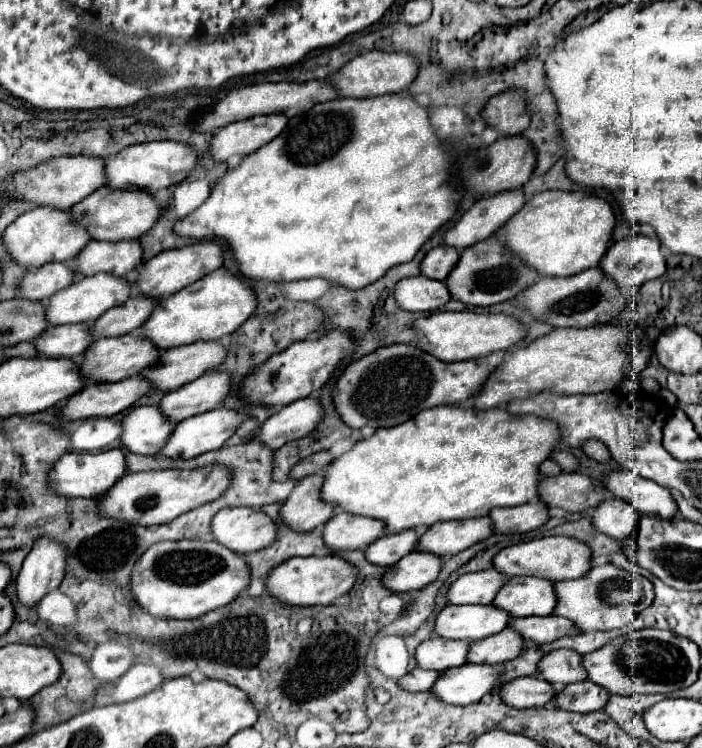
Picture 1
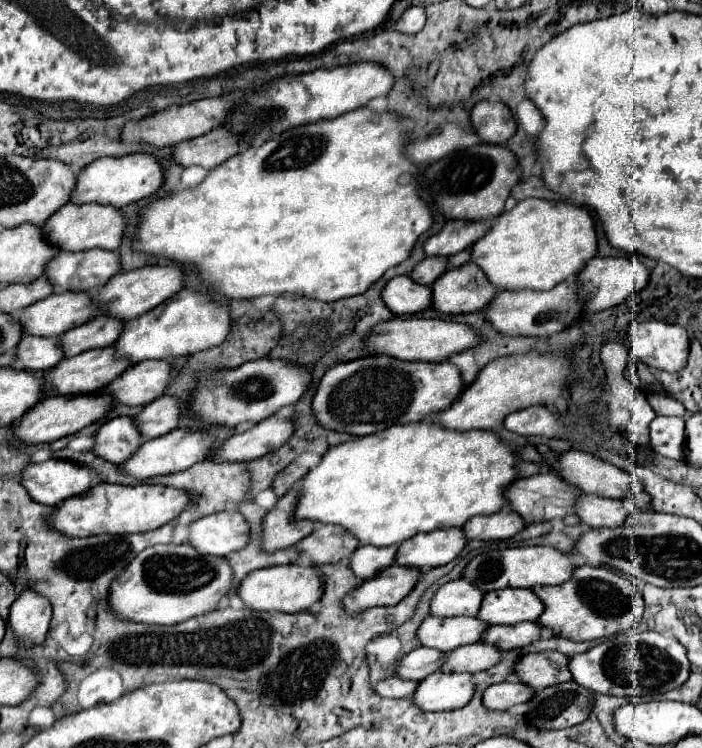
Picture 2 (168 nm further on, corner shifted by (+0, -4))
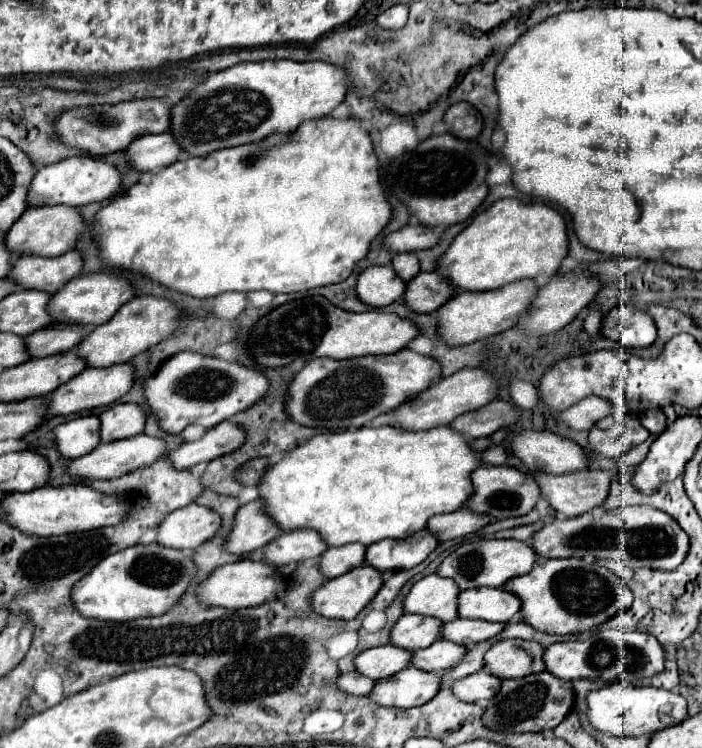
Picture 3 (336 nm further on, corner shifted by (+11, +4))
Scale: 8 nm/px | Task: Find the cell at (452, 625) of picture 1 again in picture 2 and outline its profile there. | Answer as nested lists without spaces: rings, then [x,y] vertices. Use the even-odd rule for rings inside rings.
[[[429,616],[419,626],[417,638],[421,646],[451,652],[457,646],[481,642],[487,628],[489,628],[487,622],[473,616],[453,616],[453,618]]]

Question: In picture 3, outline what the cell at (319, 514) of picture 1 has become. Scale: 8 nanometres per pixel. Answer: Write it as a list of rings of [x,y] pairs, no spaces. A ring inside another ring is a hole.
[[[254,500],[238,508],[234,516],[232,534],[228,534],[224,550],[230,554],[248,554],[256,548],[266,546],[278,534],[278,526],[262,510],[262,502]]]

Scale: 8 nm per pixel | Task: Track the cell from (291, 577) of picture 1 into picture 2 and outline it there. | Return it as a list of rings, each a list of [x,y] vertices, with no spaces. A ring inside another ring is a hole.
[[[285,564],[285,566],[271,566],[253,570],[239,586],[239,598],[251,610],[277,610],[277,612],[305,612],[313,604],[317,604],[323,596],[325,584],[323,574],[317,566],[299,566],[299,564]]]

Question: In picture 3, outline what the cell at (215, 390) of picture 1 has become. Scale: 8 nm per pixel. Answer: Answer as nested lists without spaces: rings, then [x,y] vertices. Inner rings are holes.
[[[114,404],[100,414],[102,442],[124,440],[144,430],[146,416],[138,404]]]

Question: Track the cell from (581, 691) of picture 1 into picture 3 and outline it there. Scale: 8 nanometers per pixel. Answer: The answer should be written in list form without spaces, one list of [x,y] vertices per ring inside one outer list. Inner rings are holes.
[[[540,672],[540,674],[516,678],[516,680],[502,680],[498,694],[492,698],[486,712],[482,714],[482,724],[486,728],[498,730],[498,732],[544,732],[544,730],[552,730],[554,726],[558,726],[564,720],[564,716],[572,710],[572,706],[574,706],[572,682],[556,678],[550,672]]]

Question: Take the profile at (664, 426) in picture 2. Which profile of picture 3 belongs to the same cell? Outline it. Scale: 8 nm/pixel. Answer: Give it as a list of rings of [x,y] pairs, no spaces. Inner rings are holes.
[[[652,410],[652,414],[642,414],[640,422],[644,428],[650,430],[650,434],[662,434],[666,430],[666,416],[662,410]]]

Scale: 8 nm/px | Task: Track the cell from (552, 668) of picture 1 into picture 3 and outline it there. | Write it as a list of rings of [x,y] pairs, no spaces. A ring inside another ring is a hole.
[[[500,640],[496,642],[486,654],[484,654],[484,666],[490,670],[490,674],[498,676],[498,678],[524,678],[528,674],[534,672],[544,672],[546,666],[542,662],[542,654],[544,648],[536,642],[528,642],[528,640]]]

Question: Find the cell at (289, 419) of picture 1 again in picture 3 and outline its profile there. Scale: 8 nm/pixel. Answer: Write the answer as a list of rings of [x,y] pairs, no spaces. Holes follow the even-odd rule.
[[[220,422],[218,426],[210,428],[202,438],[184,442],[180,448],[168,454],[170,464],[176,470],[186,470],[200,462],[210,462],[220,454],[230,454],[244,442],[244,434],[240,434],[240,426],[232,422]]]

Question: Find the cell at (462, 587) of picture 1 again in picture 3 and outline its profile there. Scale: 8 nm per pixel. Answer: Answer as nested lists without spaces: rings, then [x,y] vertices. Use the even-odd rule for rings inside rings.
[[[430,574],[412,586],[412,590],[402,602],[402,608],[404,614],[422,614],[448,622],[458,616],[458,594],[460,590],[454,582],[450,582],[448,578],[444,580],[438,574]]]

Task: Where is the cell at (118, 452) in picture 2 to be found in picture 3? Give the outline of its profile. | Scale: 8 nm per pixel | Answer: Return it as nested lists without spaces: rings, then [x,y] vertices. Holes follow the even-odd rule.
[[[80,416],[54,428],[54,442],[64,458],[78,458],[100,444],[98,416]]]

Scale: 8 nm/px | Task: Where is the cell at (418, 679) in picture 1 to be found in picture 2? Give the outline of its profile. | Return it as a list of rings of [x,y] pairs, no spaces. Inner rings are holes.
[[[393,676],[393,678],[385,678],[383,682],[379,682],[375,686],[375,692],[385,698],[409,698],[417,690],[417,686],[419,686],[419,682],[411,682],[411,680]]]

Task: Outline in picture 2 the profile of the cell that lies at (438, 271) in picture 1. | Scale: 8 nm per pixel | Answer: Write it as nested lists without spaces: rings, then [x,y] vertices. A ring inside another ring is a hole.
[[[429,256],[425,260],[421,260],[415,270],[411,272],[411,278],[419,284],[427,284],[431,286],[443,272],[447,270],[447,258],[443,256]]]

